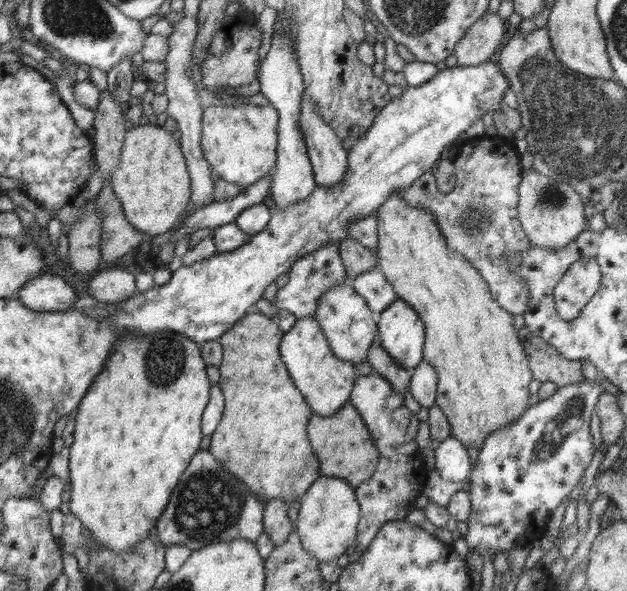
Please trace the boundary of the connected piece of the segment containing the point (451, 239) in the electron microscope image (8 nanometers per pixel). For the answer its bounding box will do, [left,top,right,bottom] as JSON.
[402,136,531,314]

